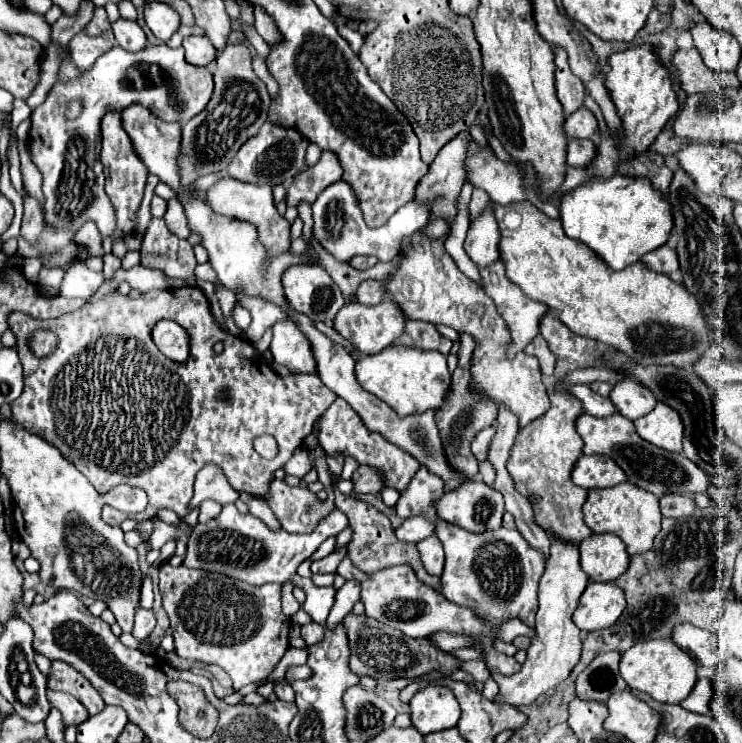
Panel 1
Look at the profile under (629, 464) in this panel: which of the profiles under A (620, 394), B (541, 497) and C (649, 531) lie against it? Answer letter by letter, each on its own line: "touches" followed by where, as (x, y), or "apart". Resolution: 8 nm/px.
A: touches (624, 416)
B: touches (578, 432)
C: touches (642, 488)

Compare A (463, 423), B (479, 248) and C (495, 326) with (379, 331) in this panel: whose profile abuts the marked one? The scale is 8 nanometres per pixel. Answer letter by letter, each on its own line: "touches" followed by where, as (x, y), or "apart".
A: apart
B: apart
C: touches (397, 306)

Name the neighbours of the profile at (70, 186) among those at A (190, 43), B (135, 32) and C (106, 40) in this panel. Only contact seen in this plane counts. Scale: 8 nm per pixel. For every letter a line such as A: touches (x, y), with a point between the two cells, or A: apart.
A: touches (192, 63)
B: touches (131, 51)
C: touches (97, 59)

